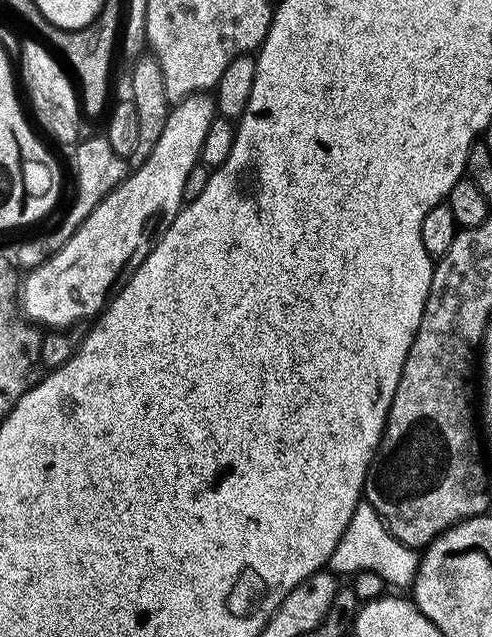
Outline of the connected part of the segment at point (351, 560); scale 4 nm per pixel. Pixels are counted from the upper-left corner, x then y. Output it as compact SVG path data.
M365 501L359 502L352 513L352 521L348 521L348 529L340 533L340 541L336 541L336 549L332 549L328 567L339 577L352 577L361 571L380 573L380 577L391 588L406 587L413 584L418 572L419 552L415 548L404 545L384 525L384 521Z

